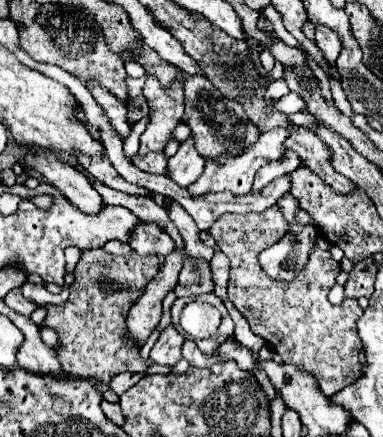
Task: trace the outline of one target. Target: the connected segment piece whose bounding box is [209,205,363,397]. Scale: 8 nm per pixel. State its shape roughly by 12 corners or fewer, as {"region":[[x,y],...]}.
{"region":[[277,205],[209,229],[231,261],[229,301],[283,363],[331,397],[363,375],[341,267],[313,247],[289,283],[259,253],[289,223]]}

